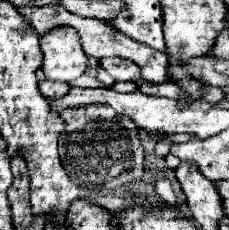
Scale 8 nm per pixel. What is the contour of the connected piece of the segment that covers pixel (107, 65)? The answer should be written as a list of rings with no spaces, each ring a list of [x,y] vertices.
[[[109,57],[109,59],[99,59],[99,65],[117,81],[133,81],[135,77],[141,75],[141,69],[129,61],[129,59],[117,59],[117,57]]]

